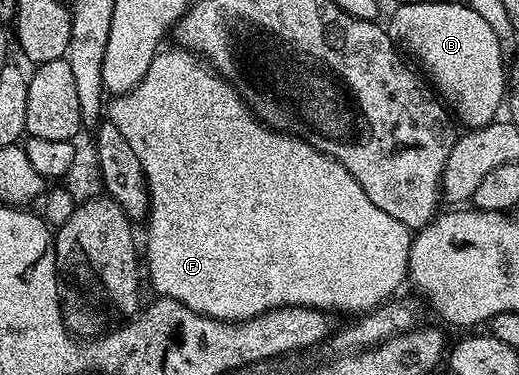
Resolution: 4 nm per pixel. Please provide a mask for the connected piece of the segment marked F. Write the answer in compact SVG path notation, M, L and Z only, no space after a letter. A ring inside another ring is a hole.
M174 48L156 52L153 63L149 63L149 71L145 71L145 79L141 79L133 91L116 96L112 100L115 102L109 105L110 121L117 127L117 131L121 131L121 135L125 135L129 147L133 147L141 162L141 171L145 171L147 193L151 197L151 207L145 222L145 273L151 276L151 285L156 289L154 292L161 297L177 299L185 303L185 307L218 321L245 321L248 317L256 317L283 305L307 305L311 309L336 309L339 313L362 315L376 305L384 304L394 294L391 292L407 281L412 230L395 221L393 215L385 215L385 211L381 211L381 207L377 207L377 203L373 203L373 199L361 191L361 183L357 183L357 179L353 179L353 175L349 175L349 171L345 171L337 159L314 149L299 137L264 125L244 103L243 97L230 81L219 76L190 49Z

